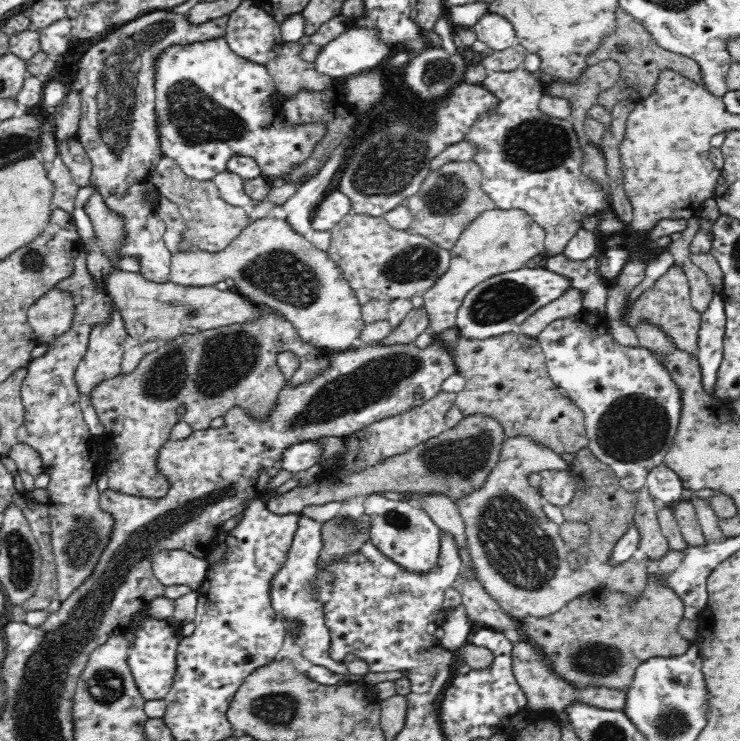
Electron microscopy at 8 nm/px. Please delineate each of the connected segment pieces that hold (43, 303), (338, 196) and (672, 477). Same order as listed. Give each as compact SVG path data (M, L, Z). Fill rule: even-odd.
M52 287L46 294L40 295L40 298L28 308L27 312L30 327L36 332L40 344L51 343L56 338L66 335L73 328L75 307L75 295L60 287Z
M333 189L317 205L315 217L311 219L311 228L319 231L330 231L350 212L352 212L352 201L348 195Z
M664 462L650 469L645 485L660 505L672 506L682 498L684 488L680 477Z

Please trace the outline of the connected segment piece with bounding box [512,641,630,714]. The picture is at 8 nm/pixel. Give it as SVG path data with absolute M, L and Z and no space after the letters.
M531 641L514 644L512 670L518 683L525 690L527 698L526 711L550 710L553 714L566 711L572 704L587 704L602 710L620 710L626 708L626 694L630 687L625 689L615 689L600 685L586 685L578 687L568 680L560 677L553 671L551 665L546 664L542 659L542 653L538 653L537 646Z

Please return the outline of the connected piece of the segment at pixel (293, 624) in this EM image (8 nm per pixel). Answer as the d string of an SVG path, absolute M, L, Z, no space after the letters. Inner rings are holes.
M297 514L297 527L290 541L284 562L280 570L269 580L269 597L271 605L276 614L280 615L288 626L290 633L298 638L298 645L302 647L302 655L316 665L322 665L332 672L344 674L349 677L350 682L364 682L364 677L350 674L347 665L336 661L330 656L331 636L328 628L324 624L323 604L324 599L320 596L310 595L310 582L316 574L316 561L318 551L321 549L321 524L312 517ZM300 621L300 624L297 622Z

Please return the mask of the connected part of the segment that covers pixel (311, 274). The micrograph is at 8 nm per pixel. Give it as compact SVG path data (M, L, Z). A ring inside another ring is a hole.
M94 192L83 207L111 265L105 291L118 306L129 336L141 343L150 339L166 342L180 334L250 325L263 317L274 317L296 326L300 337L319 349L343 351L352 347L364 330L362 307L340 269L286 219L256 220L221 253L186 250L173 254L169 281L159 283L148 280L139 271L119 268L121 258L116 252L122 242L121 220L105 208L99 193ZM226 278L233 279L234 289L224 292L214 287Z

